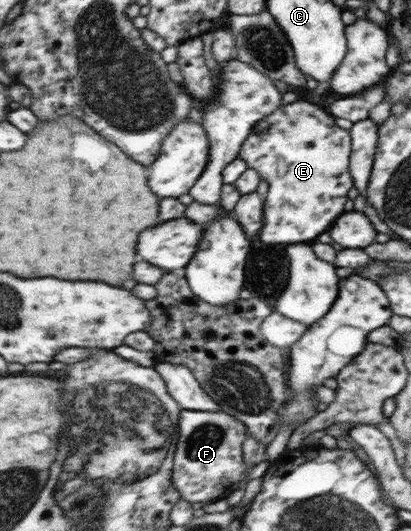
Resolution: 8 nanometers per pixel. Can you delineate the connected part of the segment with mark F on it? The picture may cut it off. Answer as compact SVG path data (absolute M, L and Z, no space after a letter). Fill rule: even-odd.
M221 409L219 412L181 410L179 440L173 464L173 484L177 489L177 497L189 503L225 499L235 482L243 478L245 461L241 445L245 437L243 423Z

